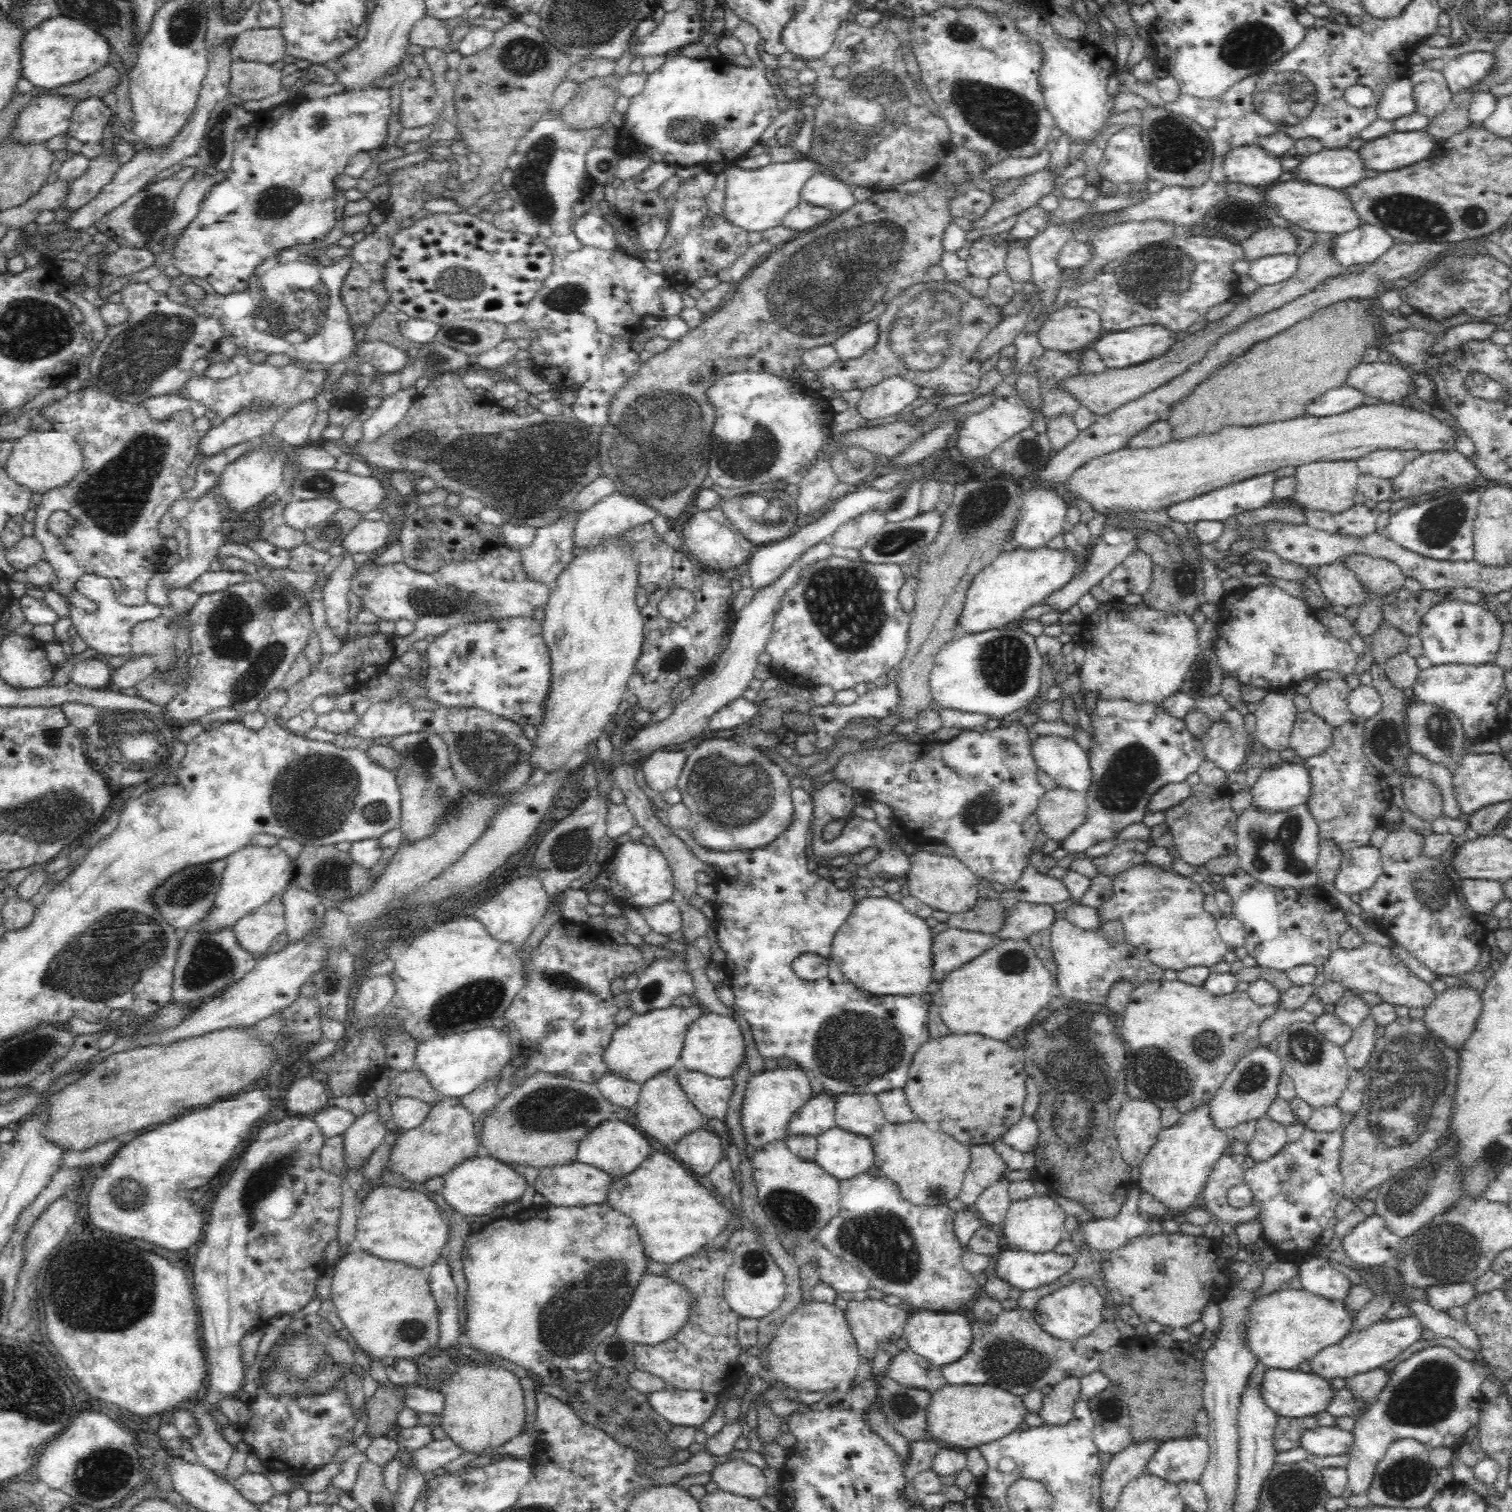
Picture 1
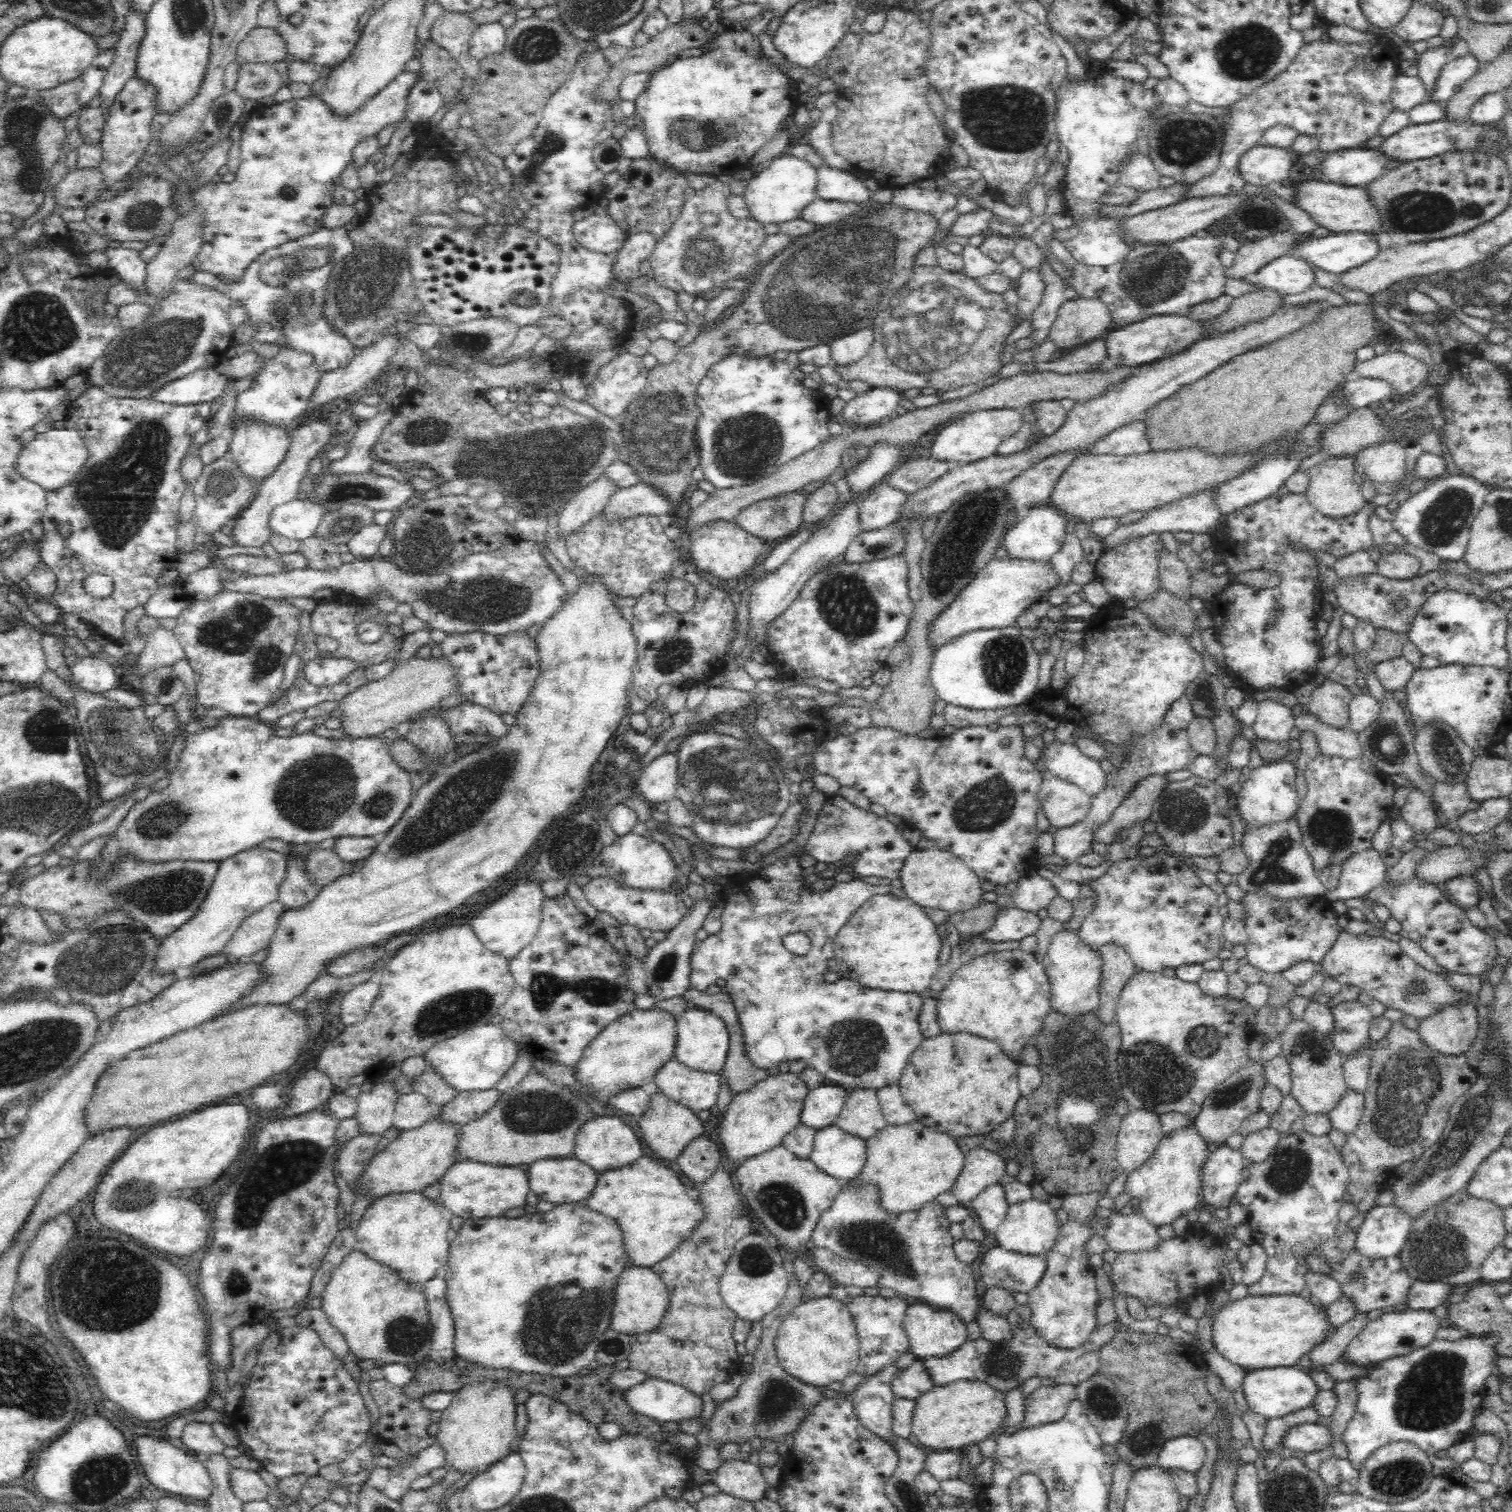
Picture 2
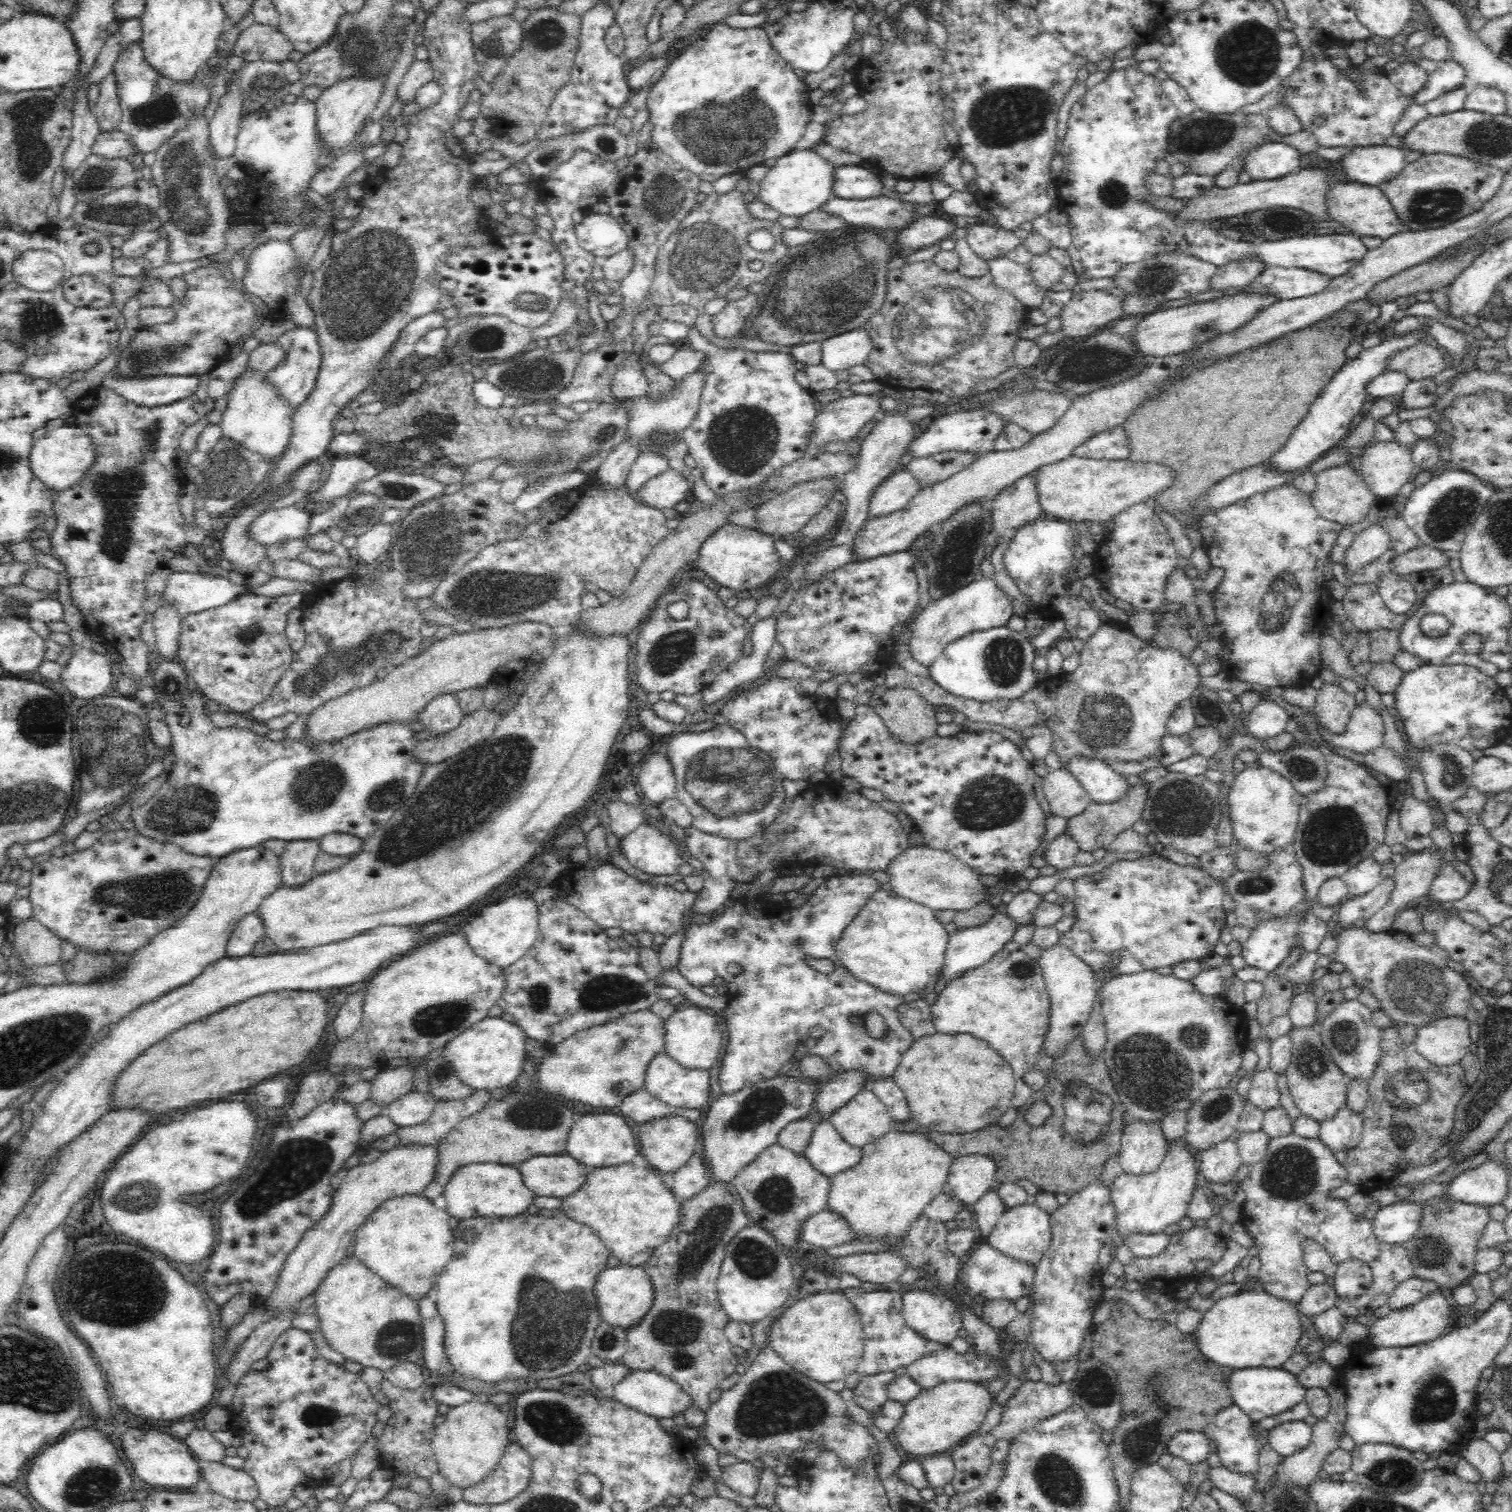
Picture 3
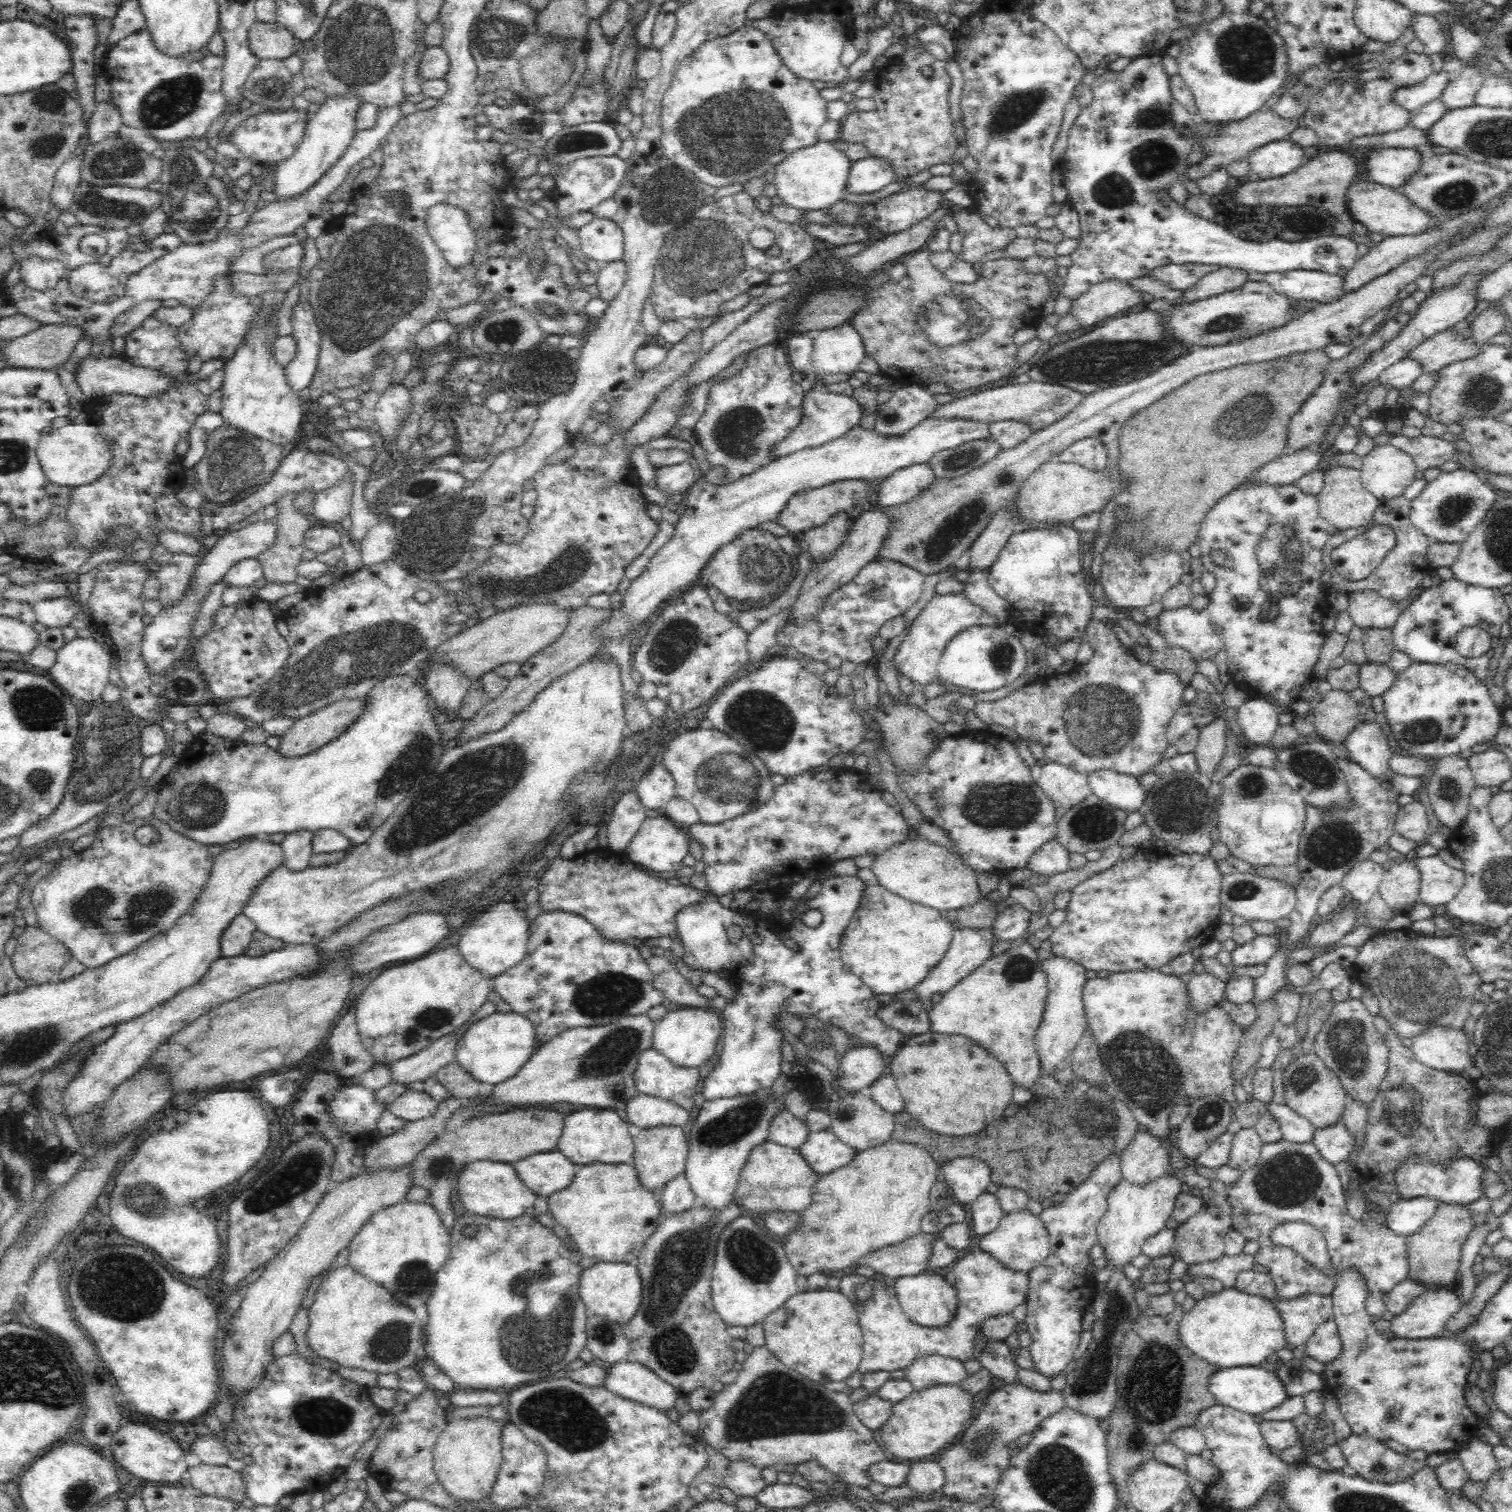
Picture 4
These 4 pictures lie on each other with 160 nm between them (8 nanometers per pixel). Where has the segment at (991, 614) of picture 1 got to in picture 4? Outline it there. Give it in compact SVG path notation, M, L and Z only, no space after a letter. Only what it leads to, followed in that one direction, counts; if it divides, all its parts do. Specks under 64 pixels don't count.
M962 591L958 594L935 594L913 621L908 634L896 650L894 665L898 676L909 679L914 684L915 691L921 689L921 687L938 683L937 666L948 641L955 638L956 634L959 634L962 630L972 626L985 625L995 627L998 623L996 618L988 615L984 609L976 606L976 603L968 601Z

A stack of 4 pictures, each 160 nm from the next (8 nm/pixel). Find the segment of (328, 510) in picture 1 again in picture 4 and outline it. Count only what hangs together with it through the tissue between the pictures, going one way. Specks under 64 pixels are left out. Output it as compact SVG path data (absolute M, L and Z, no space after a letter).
M259 519L248 526L236 531L228 531L219 537L217 543L200 559L195 566L194 573L184 594L178 598L178 602L170 604L160 610L152 618L152 622L146 624L143 631L141 654L149 674L162 677L162 673L168 672L174 665L188 661L191 642L194 639L193 629L196 618L202 604L210 593L211 587L222 581L225 574L242 559L257 558L257 556L276 540L276 523L273 519Z

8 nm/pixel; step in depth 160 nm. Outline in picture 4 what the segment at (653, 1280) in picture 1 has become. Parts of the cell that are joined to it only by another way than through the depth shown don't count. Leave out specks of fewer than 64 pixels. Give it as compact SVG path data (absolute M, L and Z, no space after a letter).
M598 1261L580 1272L578 1293L589 1314L606 1317L612 1322L626 1324L638 1310L642 1298L642 1279L635 1264Z

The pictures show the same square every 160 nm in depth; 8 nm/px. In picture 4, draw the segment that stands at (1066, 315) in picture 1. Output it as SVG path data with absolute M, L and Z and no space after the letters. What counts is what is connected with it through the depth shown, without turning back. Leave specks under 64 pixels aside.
M1112 278L1093 285L1088 292L1071 304L1073 315L1081 326L1125 314L1143 306L1143 292L1135 290L1128 281Z

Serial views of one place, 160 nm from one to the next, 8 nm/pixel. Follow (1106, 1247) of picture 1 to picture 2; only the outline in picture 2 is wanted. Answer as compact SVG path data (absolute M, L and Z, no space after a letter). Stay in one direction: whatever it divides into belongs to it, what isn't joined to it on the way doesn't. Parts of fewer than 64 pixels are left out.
M1140 1213L1112 1214L1110 1224L1104 1228L1104 1240L1110 1249L1116 1253L1148 1252L1160 1246L1162 1239L1158 1235L1157 1228L1148 1222Z

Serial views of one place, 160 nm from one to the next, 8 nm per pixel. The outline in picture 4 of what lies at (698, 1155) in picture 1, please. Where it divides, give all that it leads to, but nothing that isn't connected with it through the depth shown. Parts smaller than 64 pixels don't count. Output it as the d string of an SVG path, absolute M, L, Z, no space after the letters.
M684 1173L676 1176L672 1182L668 1182L668 1185L660 1190L658 1199L662 1209L661 1218L677 1215L696 1206L694 1193Z

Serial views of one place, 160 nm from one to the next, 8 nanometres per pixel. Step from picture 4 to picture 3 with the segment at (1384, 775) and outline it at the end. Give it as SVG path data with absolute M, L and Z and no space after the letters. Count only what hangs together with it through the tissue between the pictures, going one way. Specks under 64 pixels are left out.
M1364 703L1361 706L1357 706L1352 710L1352 714L1348 724L1346 725L1346 730L1342 734L1334 734L1325 728L1320 726L1319 720L1317 720L1319 725L1319 730L1323 734L1324 738L1330 742L1332 746L1337 746L1340 748L1348 748L1352 752L1357 752L1358 754L1366 754L1375 750L1375 748L1380 748L1384 746L1383 736L1384 736L1384 723L1382 717L1378 715L1378 712Z

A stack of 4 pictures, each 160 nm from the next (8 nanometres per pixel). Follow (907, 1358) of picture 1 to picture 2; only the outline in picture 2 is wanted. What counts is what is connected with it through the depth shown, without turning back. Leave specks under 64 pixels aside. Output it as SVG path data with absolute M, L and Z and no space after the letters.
M916 1358L908 1368L897 1369L895 1373L891 1383L891 1391L894 1397L915 1400L935 1386L919 1358Z

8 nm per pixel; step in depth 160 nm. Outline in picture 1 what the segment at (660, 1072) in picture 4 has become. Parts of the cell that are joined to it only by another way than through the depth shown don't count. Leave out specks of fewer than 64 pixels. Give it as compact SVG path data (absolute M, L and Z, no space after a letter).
M684 1067L676 1072L676 1081L705 1119L725 1121L730 1090L734 1086L732 1077L716 1078Z

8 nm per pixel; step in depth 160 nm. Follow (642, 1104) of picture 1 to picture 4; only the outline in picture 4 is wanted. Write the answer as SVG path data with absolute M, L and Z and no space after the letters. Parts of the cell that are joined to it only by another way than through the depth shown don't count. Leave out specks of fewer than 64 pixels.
M656 1126L656 1128L633 1130L634 1154L633 1168L636 1170L642 1187L653 1193L672 1182L676 1176L685 1172L688 1142L682 1128L678 1126Z

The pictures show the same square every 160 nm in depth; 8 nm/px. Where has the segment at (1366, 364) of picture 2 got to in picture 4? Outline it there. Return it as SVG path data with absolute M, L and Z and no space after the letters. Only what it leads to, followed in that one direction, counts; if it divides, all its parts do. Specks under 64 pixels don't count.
M1450 326L1415 346L1407 356L1417 360L1422 365L1424 375L1428 375L1438 372L1451 362L1478 356L1484 346L1477 344L1471 332L1470 336L1462 338Z

